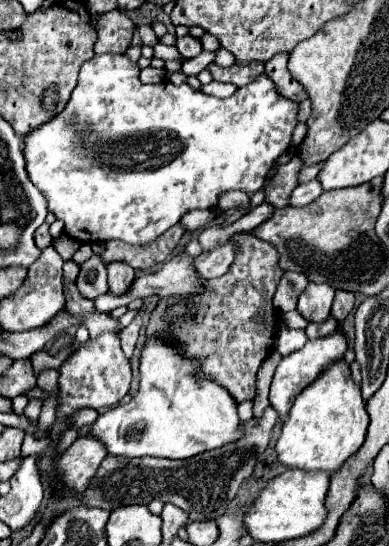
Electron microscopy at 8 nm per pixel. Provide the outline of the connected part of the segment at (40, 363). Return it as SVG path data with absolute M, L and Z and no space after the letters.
M40 350L40 352L32 354L32 356L30 356L30 362L32 362L34 374L38 376L38 374L40 374L42 370L46 370L46 368L58 368L60 362L66 360L68 354L70 354L70 352L60 352L58 356L50 356L46 350Z

